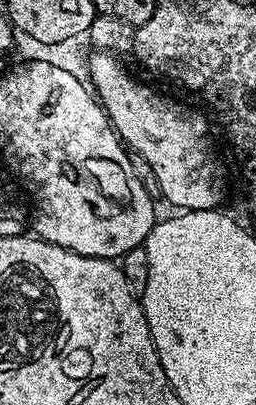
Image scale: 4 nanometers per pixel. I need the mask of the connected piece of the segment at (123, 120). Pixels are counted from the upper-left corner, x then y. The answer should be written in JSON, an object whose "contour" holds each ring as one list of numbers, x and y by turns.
{"contour":[[96,50,91,54,93,56,88,60,87,79,103,104,104,111,108,113,108,121,115,128,117,136,131,151,150,162,161,188,161,197,168,199,176,210,197,212,219,209,215,201,216,185,213,184,214,162,210,160,208,145,209,121,197,113,195,107,183,108,179,99,151,92,146,85,139,84,116,61,119,59,113,53]]}

